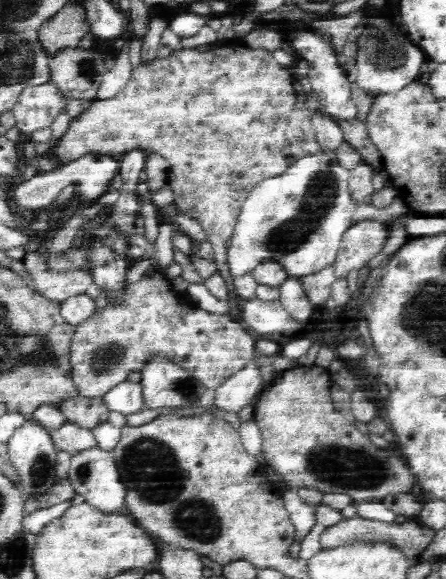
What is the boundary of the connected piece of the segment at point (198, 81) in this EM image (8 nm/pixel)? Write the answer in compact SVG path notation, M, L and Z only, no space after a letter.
M224 42L224 46L216 44L213 48L205 50L205 52L199 52L197 47L192 49L185 49L173 52L167 59L159 60L154 59L149 64L140 64L137 67L133 67L131 72L131 78L129 82L125 84L125 88L109 100L97 100L91 101L91 104L75 118L71 117L69 120L69 126L67 130L63 132L63 136L57 140L57 144L50 148L50 158L57 164L57 168L65 166L73 162L73 160L79 160L83 156L111 156L119 158L125 151L130 151L132 148L141 147L146 153L159 153L165 157L165 160L170 164L170 171L168 172L168 183L171 186L174 194L174 203L183 211L189 213L189 216L197 219L203 230L205 231L207 240L212 244L215 251L214 264L217 266L218 274L221 275L227 288L229 288L229 316L231 320L238 321L241 318L241 310L239 308L240 298L235 293L233 288L233 277L230 276L230 269L226 262L226 254L228 248L225 245L227 239L230 238L232 228L236 221L236 214L239 212L240 204L244 199L244 196L260 181L266 179L267 176L279 176L279 172L285 172L287 167L292 163L291 160L297 160L302 156L309 156L321 153L319 147L315 142L315 131L312 127L312 115L304 108L303 103L297 99L295 89L293 89L293 83L295 79L293 72L287 67L281 66L275 58L269 53L269 51L263 49L255 49L247 47L240 42Z

